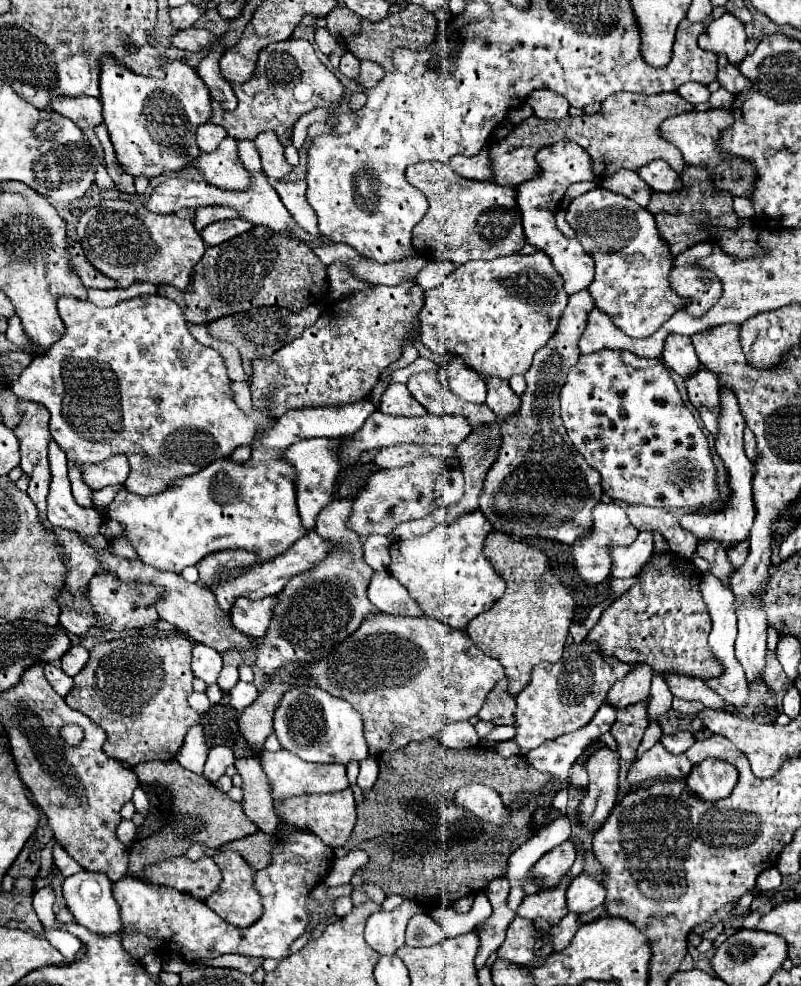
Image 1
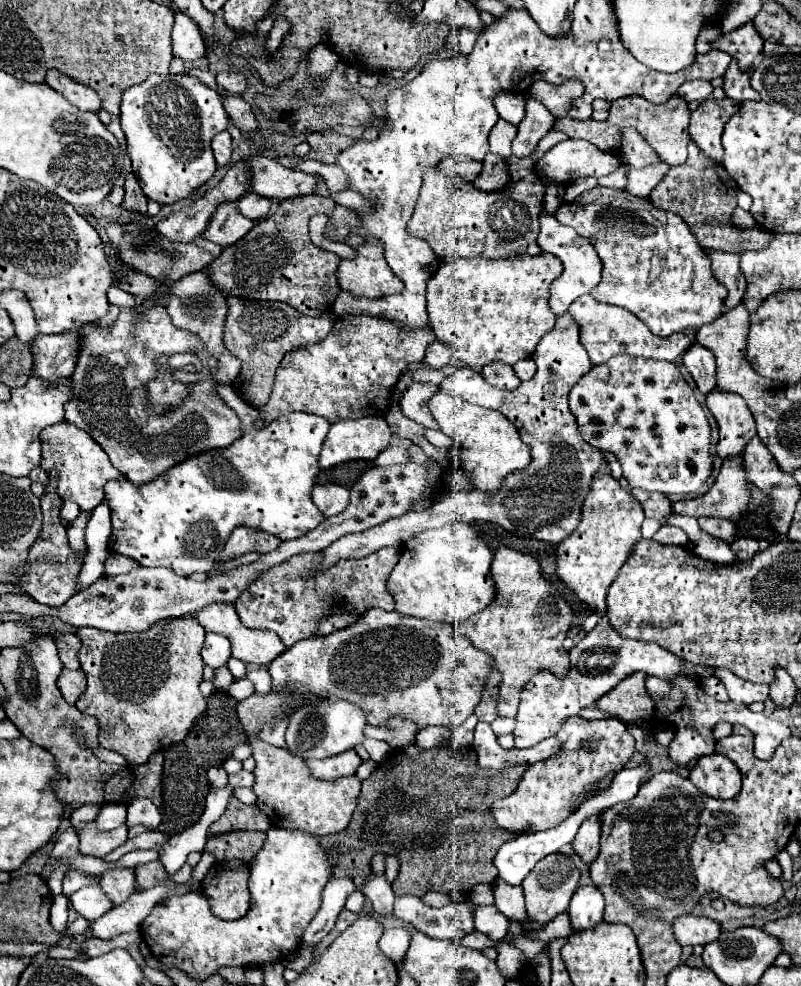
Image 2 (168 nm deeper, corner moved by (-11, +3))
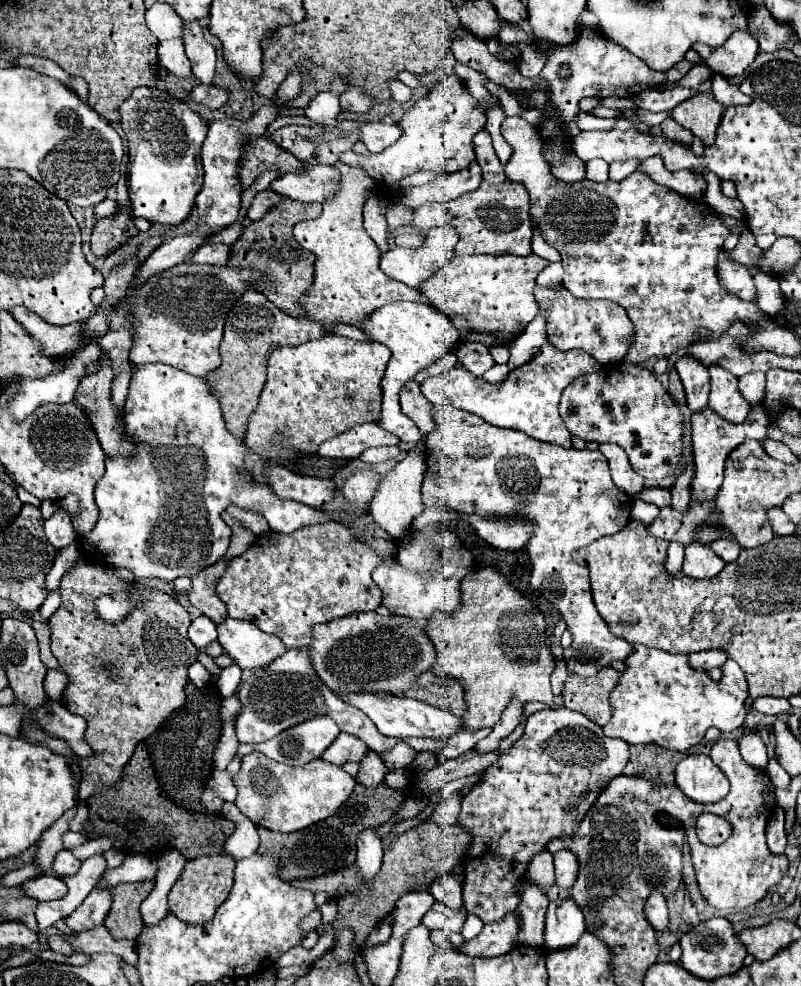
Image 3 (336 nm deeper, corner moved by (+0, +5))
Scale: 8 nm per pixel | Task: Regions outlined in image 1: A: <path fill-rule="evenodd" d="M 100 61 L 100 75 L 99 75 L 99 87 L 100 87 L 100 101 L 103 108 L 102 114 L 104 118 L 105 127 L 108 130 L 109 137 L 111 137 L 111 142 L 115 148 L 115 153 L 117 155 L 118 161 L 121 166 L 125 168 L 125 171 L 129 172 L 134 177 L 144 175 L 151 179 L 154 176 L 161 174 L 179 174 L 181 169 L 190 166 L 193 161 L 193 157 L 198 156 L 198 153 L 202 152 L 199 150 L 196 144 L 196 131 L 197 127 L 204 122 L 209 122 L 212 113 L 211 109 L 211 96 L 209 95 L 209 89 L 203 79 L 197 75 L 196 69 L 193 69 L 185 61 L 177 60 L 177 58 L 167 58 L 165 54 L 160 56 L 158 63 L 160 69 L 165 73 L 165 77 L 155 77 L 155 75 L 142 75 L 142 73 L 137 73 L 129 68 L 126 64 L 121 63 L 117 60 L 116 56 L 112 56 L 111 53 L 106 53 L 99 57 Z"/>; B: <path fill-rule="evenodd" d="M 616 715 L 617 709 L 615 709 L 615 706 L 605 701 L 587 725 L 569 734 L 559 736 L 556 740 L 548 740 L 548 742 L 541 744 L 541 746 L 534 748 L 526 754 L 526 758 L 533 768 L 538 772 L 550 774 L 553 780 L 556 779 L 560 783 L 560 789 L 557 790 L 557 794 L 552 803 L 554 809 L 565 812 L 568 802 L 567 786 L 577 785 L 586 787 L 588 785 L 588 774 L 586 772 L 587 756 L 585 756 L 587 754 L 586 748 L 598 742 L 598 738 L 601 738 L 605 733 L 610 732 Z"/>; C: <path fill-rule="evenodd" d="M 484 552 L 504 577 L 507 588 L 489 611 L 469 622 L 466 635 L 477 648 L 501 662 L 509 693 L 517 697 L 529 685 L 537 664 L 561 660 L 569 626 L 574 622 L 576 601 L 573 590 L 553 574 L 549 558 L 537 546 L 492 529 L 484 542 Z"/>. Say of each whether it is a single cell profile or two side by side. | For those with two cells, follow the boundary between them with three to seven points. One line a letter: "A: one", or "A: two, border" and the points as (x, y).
A: one
B: two, border (584, 755), (572, 765), (569, 771), (568, 781), (570, 784)
C: one

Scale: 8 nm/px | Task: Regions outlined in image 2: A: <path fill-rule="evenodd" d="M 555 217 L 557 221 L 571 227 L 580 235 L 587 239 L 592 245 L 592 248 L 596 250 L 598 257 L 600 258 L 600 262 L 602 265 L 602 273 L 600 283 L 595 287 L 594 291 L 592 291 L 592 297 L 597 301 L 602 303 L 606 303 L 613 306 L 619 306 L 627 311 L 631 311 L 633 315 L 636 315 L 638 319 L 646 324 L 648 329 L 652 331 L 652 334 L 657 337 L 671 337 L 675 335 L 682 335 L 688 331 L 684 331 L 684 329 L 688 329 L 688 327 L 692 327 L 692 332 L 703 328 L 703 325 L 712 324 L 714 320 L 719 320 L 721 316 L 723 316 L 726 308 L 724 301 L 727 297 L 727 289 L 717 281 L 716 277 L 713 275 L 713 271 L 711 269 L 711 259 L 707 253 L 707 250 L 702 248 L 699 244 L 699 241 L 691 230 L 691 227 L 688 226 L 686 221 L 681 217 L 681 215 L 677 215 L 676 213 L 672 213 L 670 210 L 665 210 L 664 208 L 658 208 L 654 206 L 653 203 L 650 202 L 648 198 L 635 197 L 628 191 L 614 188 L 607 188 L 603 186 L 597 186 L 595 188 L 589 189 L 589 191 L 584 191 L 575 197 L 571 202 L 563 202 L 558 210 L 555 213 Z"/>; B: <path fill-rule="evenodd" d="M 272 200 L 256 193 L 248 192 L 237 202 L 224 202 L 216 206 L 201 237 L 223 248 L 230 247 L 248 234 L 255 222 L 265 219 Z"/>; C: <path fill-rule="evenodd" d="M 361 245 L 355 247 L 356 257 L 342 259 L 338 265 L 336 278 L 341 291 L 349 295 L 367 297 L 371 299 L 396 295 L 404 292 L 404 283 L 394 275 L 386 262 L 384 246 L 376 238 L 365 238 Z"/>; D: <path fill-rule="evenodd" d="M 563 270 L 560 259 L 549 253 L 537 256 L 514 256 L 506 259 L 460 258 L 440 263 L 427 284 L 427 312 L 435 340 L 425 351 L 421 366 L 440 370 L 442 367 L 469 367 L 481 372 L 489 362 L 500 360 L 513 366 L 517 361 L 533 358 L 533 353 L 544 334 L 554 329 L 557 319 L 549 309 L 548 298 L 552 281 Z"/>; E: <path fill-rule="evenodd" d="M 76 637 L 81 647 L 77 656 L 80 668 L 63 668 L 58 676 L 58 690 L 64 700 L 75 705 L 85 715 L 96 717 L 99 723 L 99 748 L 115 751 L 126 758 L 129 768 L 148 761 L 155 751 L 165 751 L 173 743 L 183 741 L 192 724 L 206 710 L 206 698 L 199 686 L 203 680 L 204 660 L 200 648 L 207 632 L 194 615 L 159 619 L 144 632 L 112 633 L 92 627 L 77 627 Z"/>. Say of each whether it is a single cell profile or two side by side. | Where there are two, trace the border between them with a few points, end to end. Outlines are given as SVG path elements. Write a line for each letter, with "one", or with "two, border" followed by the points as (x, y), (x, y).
A: one
B: two, border (237, 202), (237, 208), (254, 222)
C: one
D: two, border (436, 339), (442, 340), (453, 349), (450, 364)
E: two, border (80, 668), (83, 670), (86, 685), (75, 701), (75, 704)

